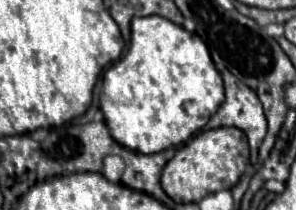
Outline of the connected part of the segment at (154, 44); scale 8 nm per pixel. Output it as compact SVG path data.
M134 17L132 19L132 39L128 53L112 63L102 77L100 109L110 135L122 145L138 153L158 153L168 147L188 141L196 131L200 131L208 119L218 111L224 101L222 77L216 71L206 43L196 35L188 33L184 27L174 25L166 17Z

